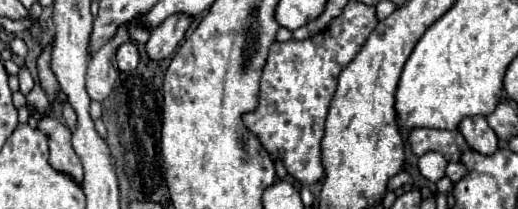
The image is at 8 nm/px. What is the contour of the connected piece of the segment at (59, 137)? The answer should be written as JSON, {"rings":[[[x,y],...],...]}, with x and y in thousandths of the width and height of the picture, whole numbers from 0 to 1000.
{"rings":[[[81,560],[73,579],[73,617],[93,656],[97,703],[97,789],[112,818],[139,837],[151,876],[158,866],[158,780],[139,703],[135,617],[104,560]]]}

